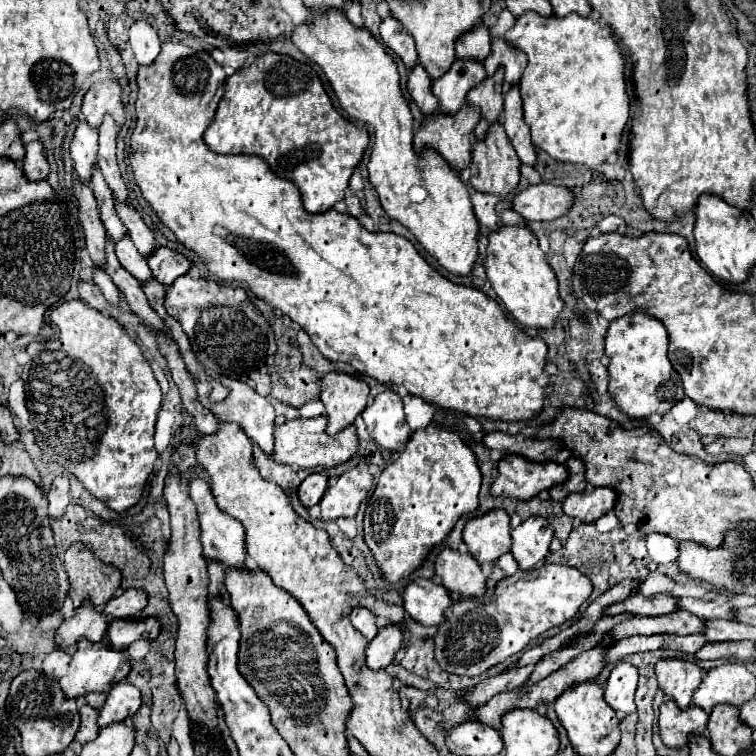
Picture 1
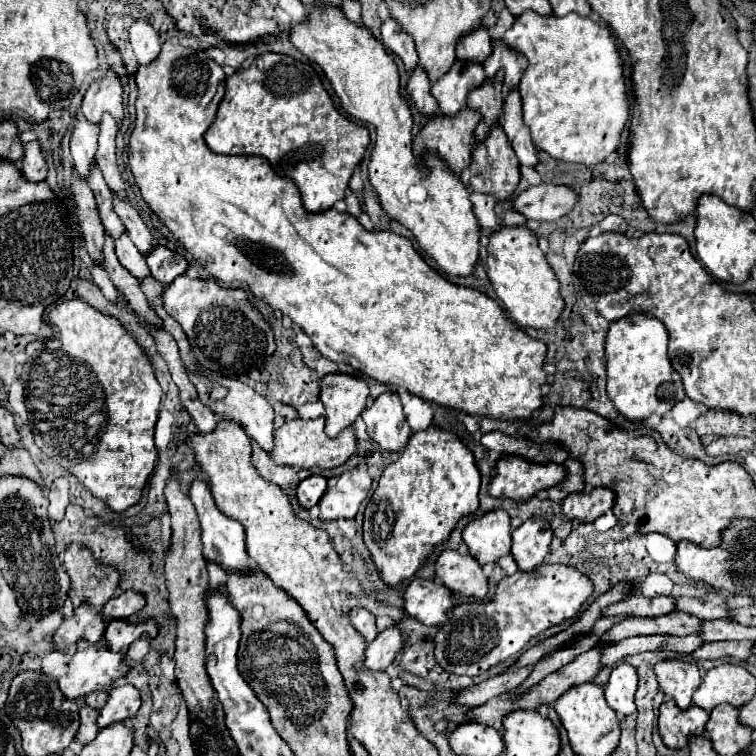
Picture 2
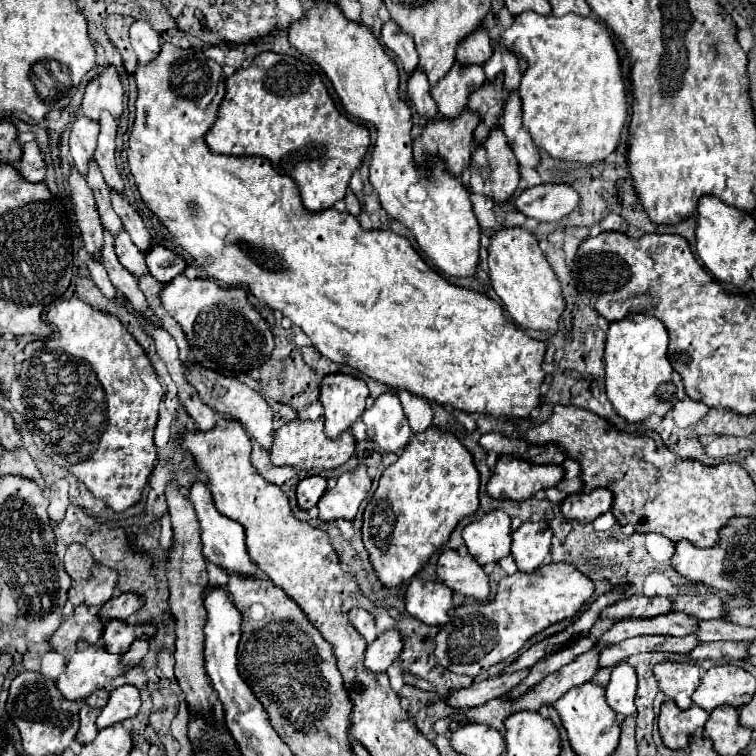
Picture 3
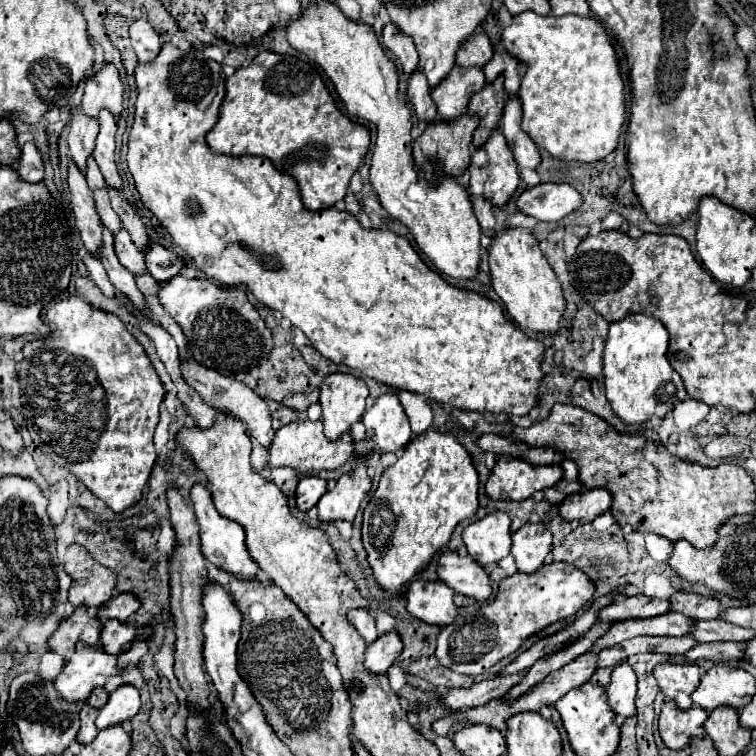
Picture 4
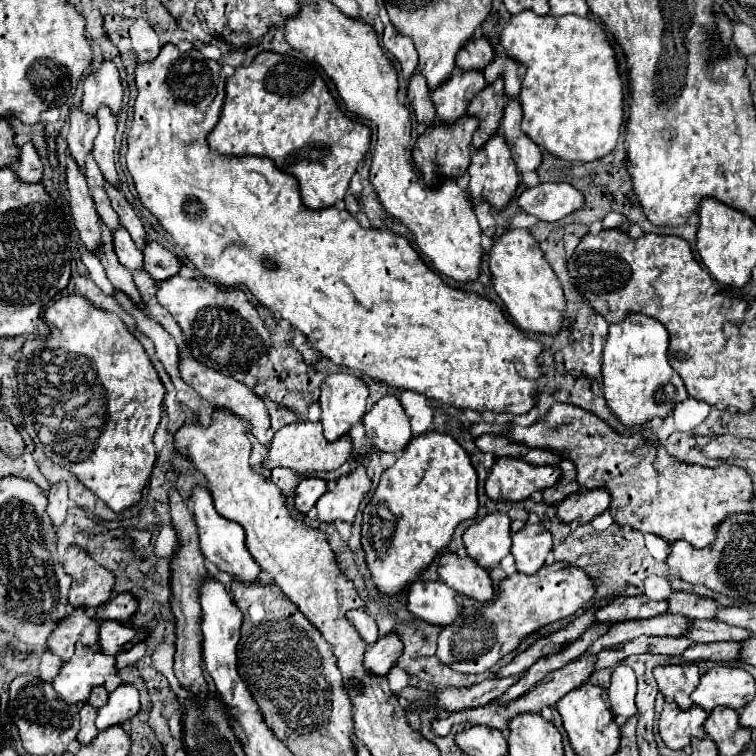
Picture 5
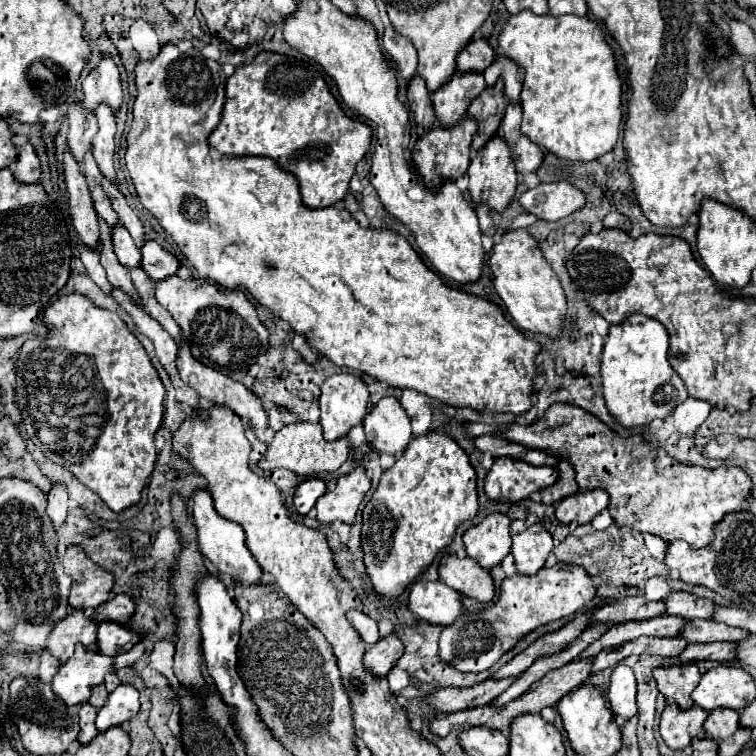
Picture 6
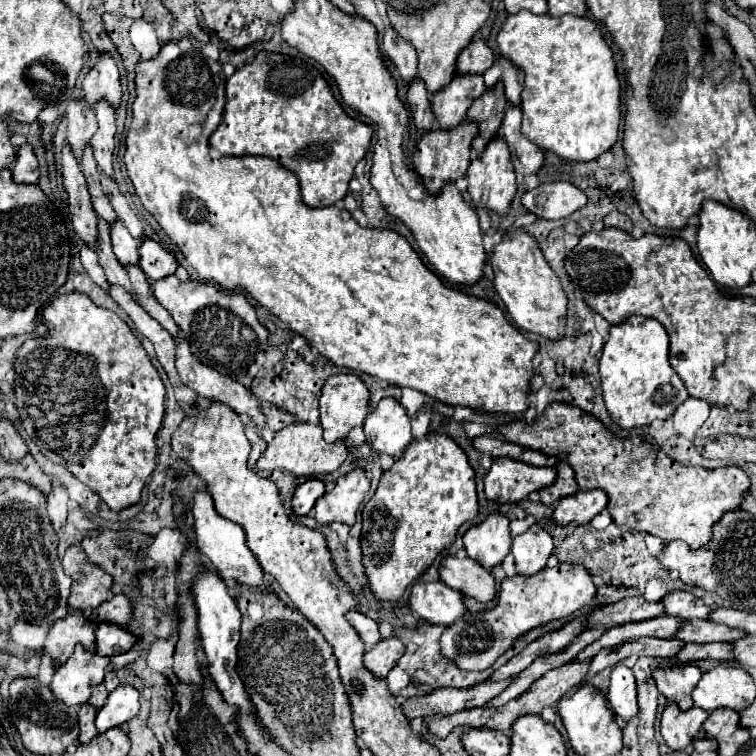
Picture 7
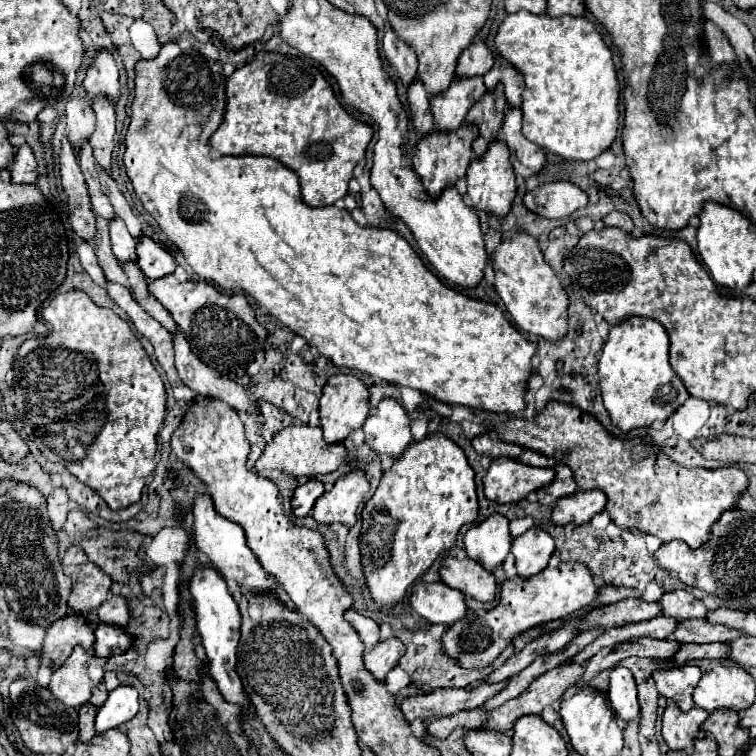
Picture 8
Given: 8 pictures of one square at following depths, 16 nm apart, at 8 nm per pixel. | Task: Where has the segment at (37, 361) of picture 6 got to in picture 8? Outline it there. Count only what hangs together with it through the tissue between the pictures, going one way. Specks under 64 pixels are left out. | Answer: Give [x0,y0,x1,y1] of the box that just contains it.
[14,290,166,510]

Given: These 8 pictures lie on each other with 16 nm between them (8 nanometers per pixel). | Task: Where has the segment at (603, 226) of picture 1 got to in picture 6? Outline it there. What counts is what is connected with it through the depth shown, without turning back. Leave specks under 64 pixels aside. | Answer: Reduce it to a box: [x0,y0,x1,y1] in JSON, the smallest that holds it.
[602,212,632,232]

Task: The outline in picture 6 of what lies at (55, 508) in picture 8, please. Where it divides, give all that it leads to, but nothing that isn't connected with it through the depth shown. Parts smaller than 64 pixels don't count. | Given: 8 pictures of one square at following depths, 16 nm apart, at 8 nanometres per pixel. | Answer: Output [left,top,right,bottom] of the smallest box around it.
[46,484,68,528]

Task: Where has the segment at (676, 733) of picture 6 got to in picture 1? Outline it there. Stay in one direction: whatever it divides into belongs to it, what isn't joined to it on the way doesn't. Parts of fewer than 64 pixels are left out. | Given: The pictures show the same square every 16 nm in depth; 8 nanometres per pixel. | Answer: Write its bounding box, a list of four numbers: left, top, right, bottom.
[660,700,708,748]

